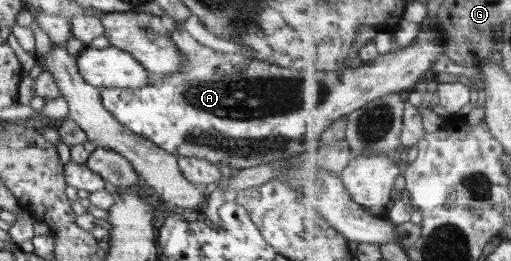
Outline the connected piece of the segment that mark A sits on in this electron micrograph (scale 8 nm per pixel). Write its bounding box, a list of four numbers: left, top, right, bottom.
[101,17,450,170]

